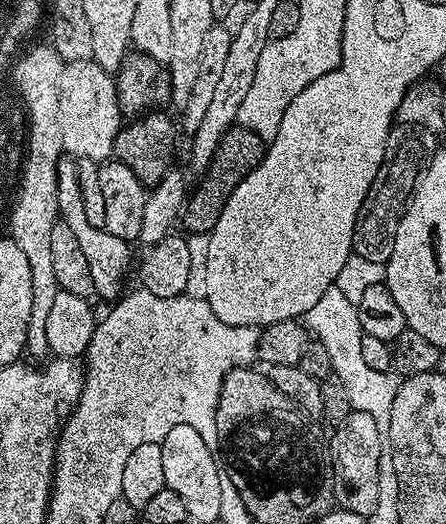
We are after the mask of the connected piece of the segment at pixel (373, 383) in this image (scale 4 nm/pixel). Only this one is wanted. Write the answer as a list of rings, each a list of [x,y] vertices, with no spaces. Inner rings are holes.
[[[334,284],[323,292],[318,303],[308,310],[303,320],[306,329],[327,348],[333,374],[343,381],[352,409],[367,412],[382,428],[387,428],[390,424],[391,408],[393,408],[399,380],[394,377],[395,374],[392,371],[376,372],[375,368],[370,368],[364,363],[363,332],[356,303],[348,300],[347,296]]]

